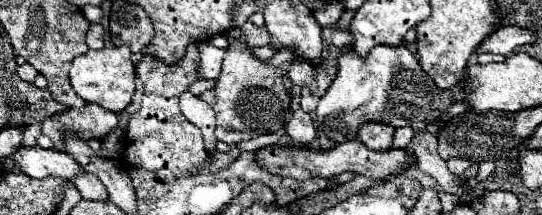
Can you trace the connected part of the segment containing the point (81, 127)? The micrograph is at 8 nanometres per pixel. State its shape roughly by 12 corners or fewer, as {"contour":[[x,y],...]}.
{"contour":[[86,104],[42,122],[54,150],[68,138],[104,140],[118,116]]}

